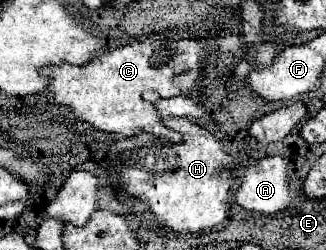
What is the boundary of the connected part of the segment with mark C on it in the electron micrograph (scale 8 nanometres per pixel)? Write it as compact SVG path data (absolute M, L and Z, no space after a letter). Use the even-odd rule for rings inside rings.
M165 38L143 40L117 48L113 54L103 54L95 58L93 64L47 66L41 70L41 74L51 78L49 90L53 98L59 104L71 106L77 118L93 124L97 130L123 134L123 136L137 136L141 132L149 132L159 138L167 138L171 142L181 142L179 132L169 130L161 124L157 108L153 108L153 104L143 100L143 92L153 90L159 92L161 98L187 96L193 90L193 84L198 82L195 73L201 72L207 64L207 60L191 60L191 56L205 58L217 49L215 39L179 38L175 42L169 42ZM101 116L103 120L99 120Z

